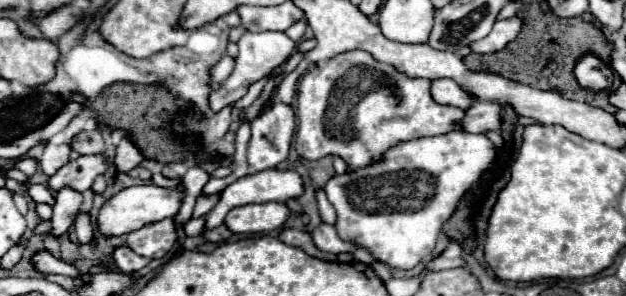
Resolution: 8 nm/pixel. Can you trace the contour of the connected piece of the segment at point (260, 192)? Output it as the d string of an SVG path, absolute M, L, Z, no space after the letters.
M265 169L265 171L259 171L259 173L253 173L253 175L247 175L235 183L231 183L227 189L221 191L219 195L219 201L217 205L209 211L209 215L205 217L205 227L203 231L211 231L219 225L225 223L225 217L227 213L233 209L233 207L239 207L239 205L247 205L247 203L269 203L269 201L289 201L289 199L295 199L295 197L301 197L305 193L305 187L303 187L303 179L297 171L293 169Z

